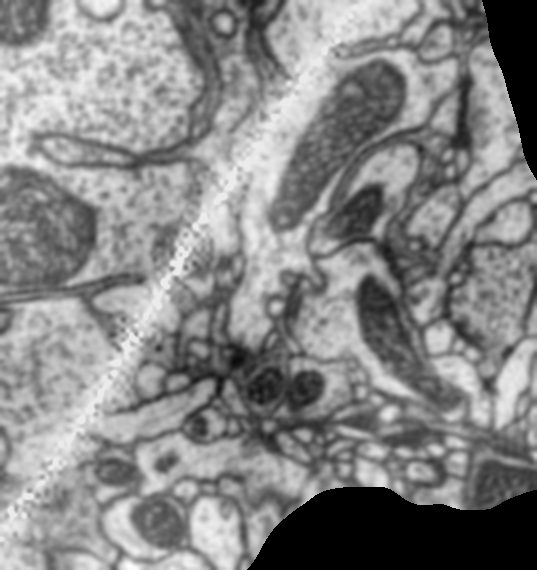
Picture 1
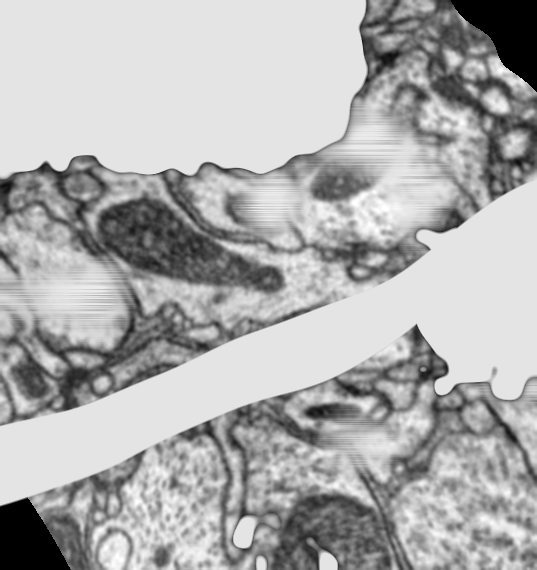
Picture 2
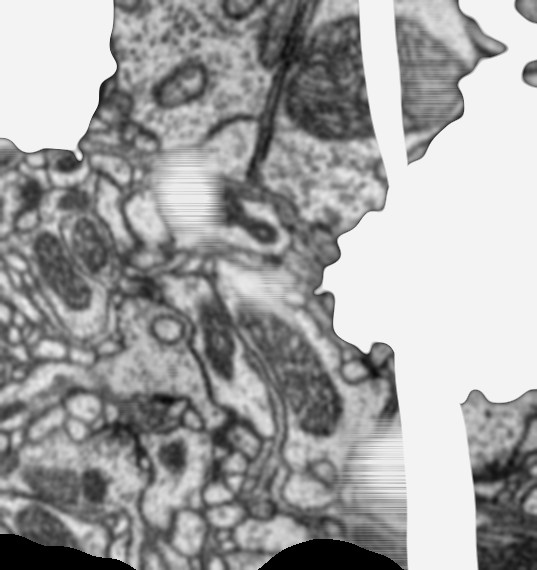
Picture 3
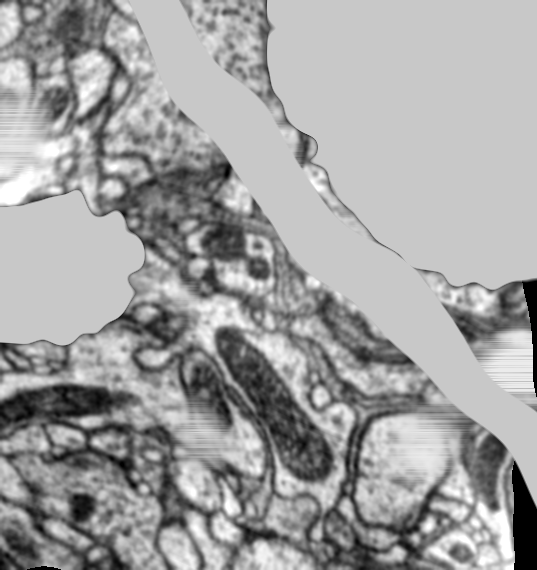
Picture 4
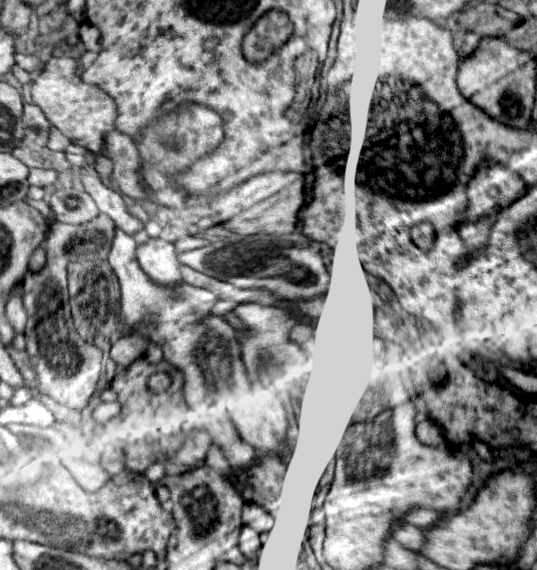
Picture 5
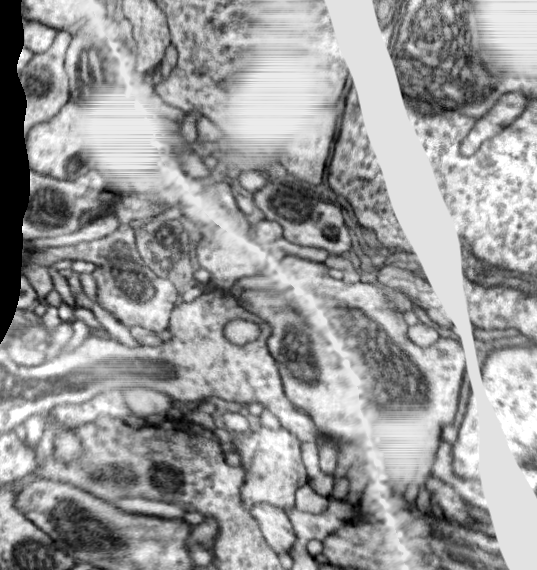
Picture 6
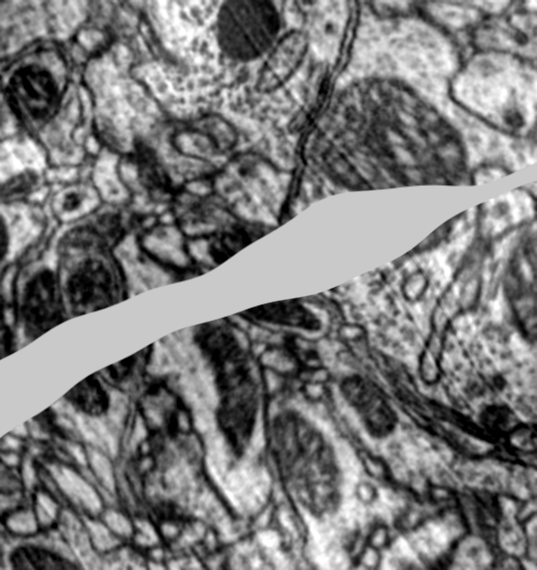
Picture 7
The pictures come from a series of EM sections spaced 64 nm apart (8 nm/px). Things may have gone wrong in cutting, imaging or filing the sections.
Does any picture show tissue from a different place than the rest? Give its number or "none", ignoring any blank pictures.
none

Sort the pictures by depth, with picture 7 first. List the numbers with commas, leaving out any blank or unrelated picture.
7, 5, 3, 6, 4, 1, 2

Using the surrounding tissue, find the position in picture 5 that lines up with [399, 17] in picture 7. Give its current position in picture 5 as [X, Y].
[407, 11]

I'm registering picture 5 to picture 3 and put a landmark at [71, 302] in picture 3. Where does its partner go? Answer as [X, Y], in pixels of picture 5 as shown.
[61, 369]

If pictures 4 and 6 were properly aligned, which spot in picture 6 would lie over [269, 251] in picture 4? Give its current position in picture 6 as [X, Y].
[337, 218]

